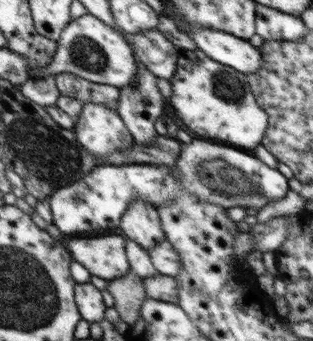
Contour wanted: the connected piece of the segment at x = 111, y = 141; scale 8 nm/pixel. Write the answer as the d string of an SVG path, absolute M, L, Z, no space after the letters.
M83 104L81 114L75 117L73 130L78 143L98 161L120 149L130 149L134 144L117 111L103 104Z

